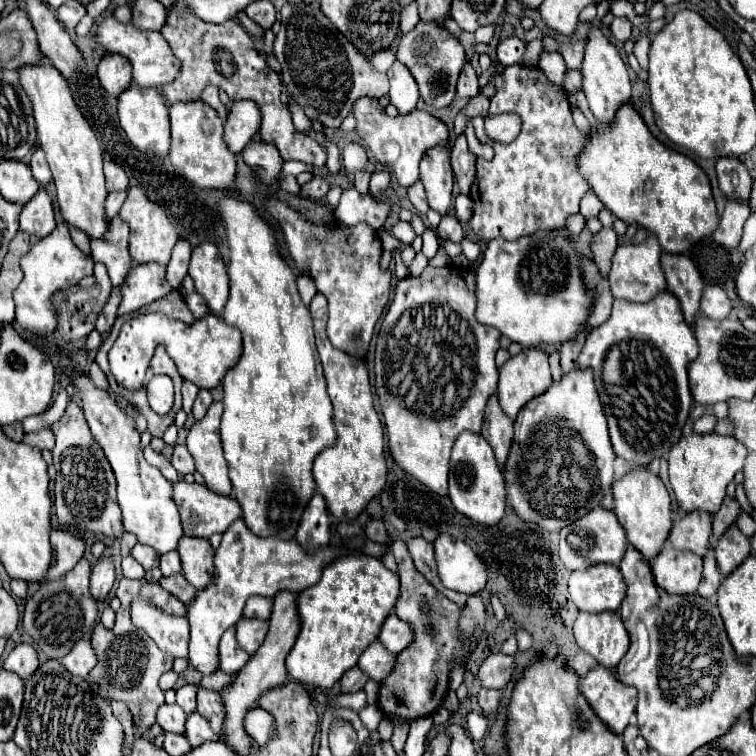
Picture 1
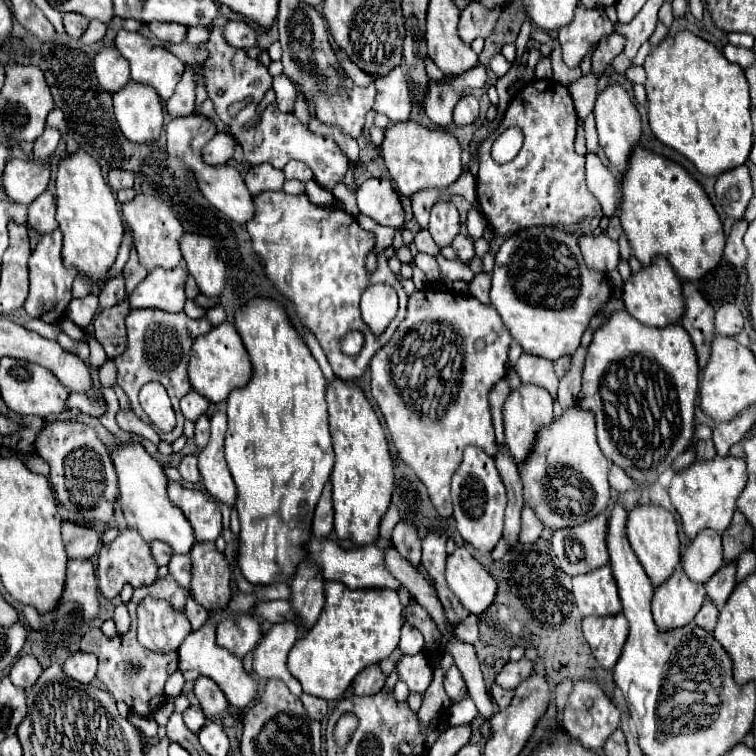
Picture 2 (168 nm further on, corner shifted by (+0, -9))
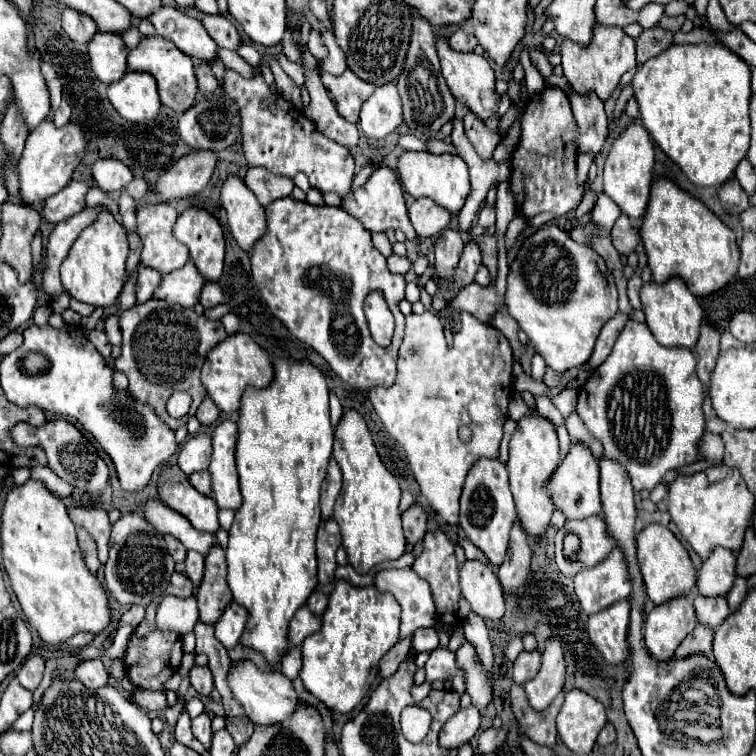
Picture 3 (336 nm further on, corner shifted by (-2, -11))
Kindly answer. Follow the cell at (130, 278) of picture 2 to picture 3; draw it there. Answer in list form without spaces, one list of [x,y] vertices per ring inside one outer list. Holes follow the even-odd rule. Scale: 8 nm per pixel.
[[[139,266],[139,274],[137,274],[137,302],[147,302],[153,296],[155,286],[161,282],[161,272],[153,270],[153,268],[145,268]]]

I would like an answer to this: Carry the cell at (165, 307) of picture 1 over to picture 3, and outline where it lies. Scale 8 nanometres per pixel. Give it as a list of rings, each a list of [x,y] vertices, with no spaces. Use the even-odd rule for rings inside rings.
[[[147,300],[145,304],[135,304],[131,310],[121,314],[121,330],[123,348],[119,360],[115,360],[115,368],[129,378],[127,392],[131,392],[133,400],[139,400],[139,404],[147,402],[147,406],[151,406],[171,430],[185,426],[187,420],[195,416],[201,400],[207,396],[201,386],[199,372],[205,354],[227,338],[223,324],[197,316],[193,308],[171,306],[163,300]],[[177,390],[191,394],[191,408],[183,418],[171,418],[165,408],[169,396]]]

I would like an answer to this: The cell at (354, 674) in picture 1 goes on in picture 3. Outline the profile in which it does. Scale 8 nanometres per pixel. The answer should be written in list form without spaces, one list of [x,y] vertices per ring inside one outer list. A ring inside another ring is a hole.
[[[411,638],[399,640],[399,642],[397,642],[397,644],[381,658],[381,664],[379,664],[379,676],[381,676],[381,678],[391,678],[391,676],[397,672],[399,664],[407,658],[409,650],[411,650]]]

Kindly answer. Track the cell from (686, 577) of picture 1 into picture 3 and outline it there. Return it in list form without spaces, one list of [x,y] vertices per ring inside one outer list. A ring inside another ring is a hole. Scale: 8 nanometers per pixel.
[[[677,596],[665,604],[653,606],[643,628],[647,650],[657,660],[671,658],[675,648],[697,626],[697,622],[695,608],[691,608],[691,596]]]

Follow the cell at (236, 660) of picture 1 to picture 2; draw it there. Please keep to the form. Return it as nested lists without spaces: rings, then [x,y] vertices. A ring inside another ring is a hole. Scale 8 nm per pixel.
[[[233,614],[219,622],[217,644],[243,658],[261,638],[259,622],[249,614]]]

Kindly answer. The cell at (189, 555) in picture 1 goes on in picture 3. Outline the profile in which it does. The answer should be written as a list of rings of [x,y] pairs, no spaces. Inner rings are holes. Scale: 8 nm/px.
[[[219,544],[205,554],[205,574],[195,592],[201,622],[215,624],[223,614],[223,608],[233,600],[233,594],[227,584],[227,562],[225,550]]]

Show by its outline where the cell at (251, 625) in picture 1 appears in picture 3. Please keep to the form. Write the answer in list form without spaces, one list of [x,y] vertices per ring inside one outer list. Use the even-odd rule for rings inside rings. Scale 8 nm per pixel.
[[[301,606],[295,612],[295,616],[293,616],[291,624],[289,624],[289,638],[287,638],[287,642],[289,644],[301,644],[303,638],[307,634],[311,634],[311,632],[317,632],[319,626],[321,626],[321,618],[313,616],[305,606]]]

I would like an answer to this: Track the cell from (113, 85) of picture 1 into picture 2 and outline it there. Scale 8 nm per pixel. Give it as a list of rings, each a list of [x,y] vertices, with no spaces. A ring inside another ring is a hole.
[[[101,48],[95,56],[93,68],[101,88],[111,94],[131,80],[129,64],[121,54],[117,54],[115,48]]]

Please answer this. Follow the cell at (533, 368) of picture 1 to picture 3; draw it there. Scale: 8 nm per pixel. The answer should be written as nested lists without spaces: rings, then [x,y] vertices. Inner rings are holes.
[[[537,410],[523,416],[517,422],[517,430],[511,436],[509,442],[509,460],[507,460],[507,470],[509,470],[509,482],[511,482],[511,492],[515,498],[517,506],[517,518],[523,524],[525,532],[529,534],[531,540],[537,536],[545,536],[549,528],[549,518],[551,512],[555,510],[549,494],[545,492],[545,482],[553,474],[561,460],[559,454],[559,438],[555,432],[555,424],[541,416]]]

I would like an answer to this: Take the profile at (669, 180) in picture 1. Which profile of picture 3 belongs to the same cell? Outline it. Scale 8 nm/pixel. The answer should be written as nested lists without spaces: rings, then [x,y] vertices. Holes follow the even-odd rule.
[[[655,178],[651,182],[639,236],[655,282],[679,276],[695,296],[707,296],[723,288],[737,274],[739,248],[731,228],[727,228],[701,200],[679,188],[673,180]]]

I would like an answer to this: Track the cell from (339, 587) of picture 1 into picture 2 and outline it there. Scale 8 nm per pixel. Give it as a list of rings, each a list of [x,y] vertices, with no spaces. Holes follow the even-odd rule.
[[[329,580],[325,584],[325,608],[319,620],[301,640],[295,642],[287,658],[287,668],[301,682],[303,692],[323,700],[339,700],[365,666],[381,662],[397,648],[399,630],[403,626],[401,608],[395,590],[349,590],[343,582]]]

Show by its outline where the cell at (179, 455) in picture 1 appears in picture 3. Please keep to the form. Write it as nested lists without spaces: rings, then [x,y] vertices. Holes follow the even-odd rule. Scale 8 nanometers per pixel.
[[[203,470],[203,472],[193,472],[193,474],[189,476],[189,482],[191,482],[201,494],[205,494],[205,496],[211,494],[211,476],[209,476],[207,470]]]

